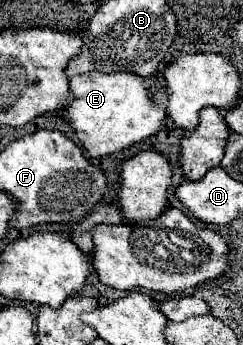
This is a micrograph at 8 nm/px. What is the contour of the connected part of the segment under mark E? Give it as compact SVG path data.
M100 73L72 77L70 87L74 101L64 109L66 121L76 131L80 143L90 153L90 157L112 155L128 149L134 143L158 133L166 125L168 95L164 91L162 79L156 75L140 77L134 73Z

